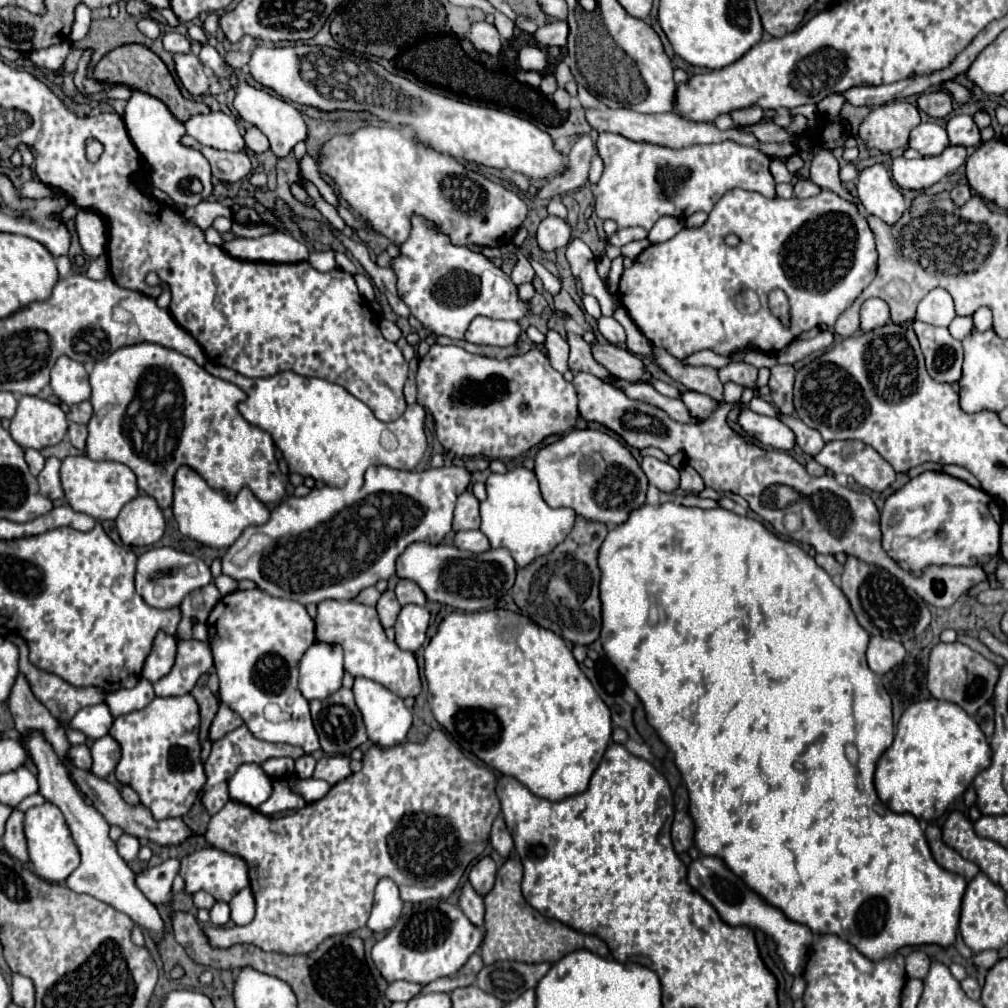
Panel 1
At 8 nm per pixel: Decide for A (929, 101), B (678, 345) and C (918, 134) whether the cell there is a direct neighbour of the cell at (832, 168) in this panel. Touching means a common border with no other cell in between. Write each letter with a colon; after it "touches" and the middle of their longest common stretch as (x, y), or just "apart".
A: apart
B: touches (839, 195)
C: apart

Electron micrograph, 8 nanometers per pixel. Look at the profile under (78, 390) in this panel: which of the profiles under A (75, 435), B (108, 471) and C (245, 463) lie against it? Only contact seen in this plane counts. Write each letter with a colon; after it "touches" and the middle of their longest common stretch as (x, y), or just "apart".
A: apart
B: apart
C: touches (89, 385)

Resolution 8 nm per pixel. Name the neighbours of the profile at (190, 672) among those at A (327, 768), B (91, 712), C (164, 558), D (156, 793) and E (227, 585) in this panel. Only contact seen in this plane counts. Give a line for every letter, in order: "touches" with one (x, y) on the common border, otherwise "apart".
A: apart
B: apart
C: apart
D: touches (173, 695)
E: apart

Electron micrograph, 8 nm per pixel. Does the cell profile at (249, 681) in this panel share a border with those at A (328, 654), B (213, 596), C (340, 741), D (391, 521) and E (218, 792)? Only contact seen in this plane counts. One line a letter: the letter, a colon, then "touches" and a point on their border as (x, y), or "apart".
A: touches (297, 675)
B: touches (212, 609)
C: touches (314, 726)
D: touches (279, 597)
E: touches (271, 741)

